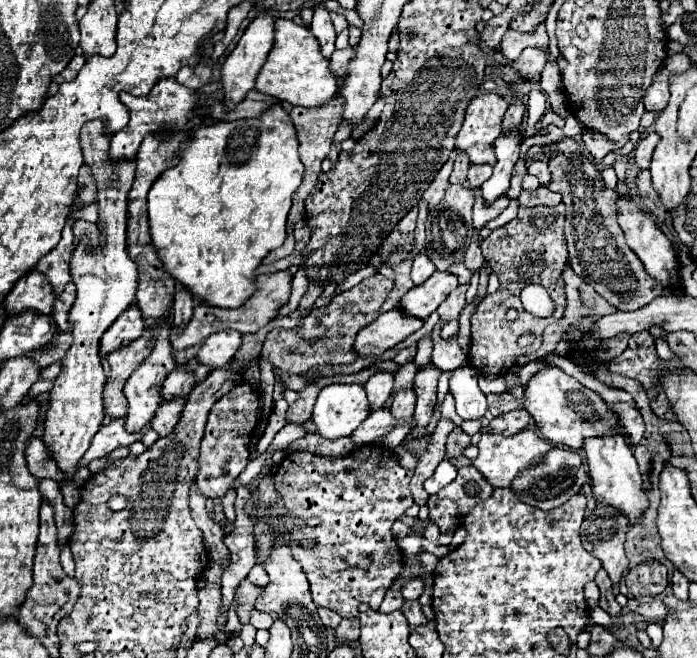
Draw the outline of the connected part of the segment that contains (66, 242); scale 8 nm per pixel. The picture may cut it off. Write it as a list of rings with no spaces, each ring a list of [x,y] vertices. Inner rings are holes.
[[[69,220],[63,228],[63,238],[59,240],[59,244],[47,254],[43,256],[35,270],[39,270],[41,274],[47,276],[47,280],[53,286],[55,296],[61,296],[65,284],[71,280],[71,270],[69,270],[69,260],[71,260],[71,252],[73,252],[73,232],[71,232],[73,220]]]

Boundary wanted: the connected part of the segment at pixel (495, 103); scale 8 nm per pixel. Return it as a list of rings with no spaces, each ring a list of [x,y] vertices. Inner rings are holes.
[[[481,92],[469,102],[455,148],[465,150],[473,164],[495,166],[493,142],[501,134],[501,122],[507,106],[507,100],[493,92]]]

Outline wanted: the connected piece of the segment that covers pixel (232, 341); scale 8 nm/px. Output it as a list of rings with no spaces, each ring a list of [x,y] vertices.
[[[235,330],[215,332],[215,336],[209,336],[205,340],[205,344],[201,346],[201,350],[197,354],[199,362],[207,364],[211,368],[225,366],[235,356],[235,352],[239,350],[241,338],[243,338],[243,334],[235,332]]]

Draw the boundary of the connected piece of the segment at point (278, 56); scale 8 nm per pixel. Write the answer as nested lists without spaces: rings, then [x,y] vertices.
[[[293,20],[275,22],[275,44],[269,52],[265,66],[257,76],[255,90],[275,96],[283,102],[303,108],[323,108],[339,90],[339,76],[329,68],[329,60],[323,58],[321,46],[307,26],[297,26]]]

